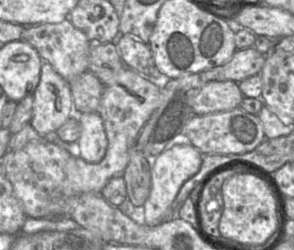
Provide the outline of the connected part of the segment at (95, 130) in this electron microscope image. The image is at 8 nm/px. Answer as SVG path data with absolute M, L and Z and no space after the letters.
M98 112L77 114L81 125L79 156L90 163L100 162L107 151L108 139Z

